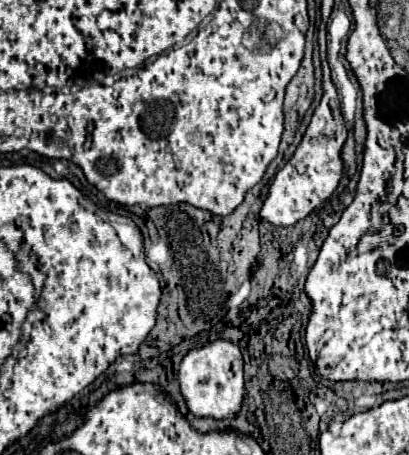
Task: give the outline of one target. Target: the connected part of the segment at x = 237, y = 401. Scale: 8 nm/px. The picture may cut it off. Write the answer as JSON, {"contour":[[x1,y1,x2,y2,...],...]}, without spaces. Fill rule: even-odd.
{"contour":[[216,340,200,350,190,350,178,372,178,382,188,410,198,418,230,420,236,418,244,404,244,360,240,348,228,340]]}

